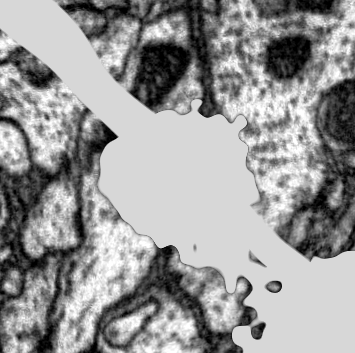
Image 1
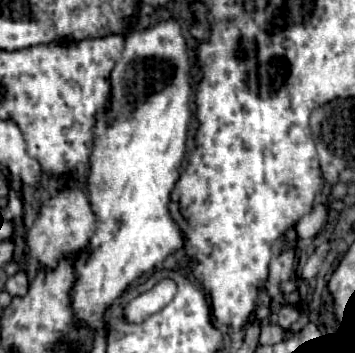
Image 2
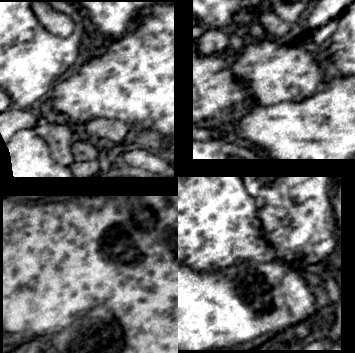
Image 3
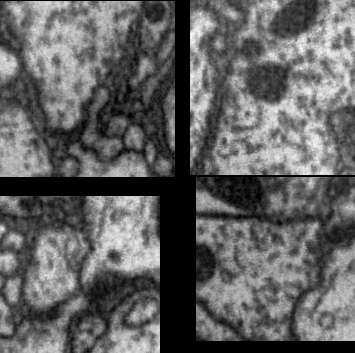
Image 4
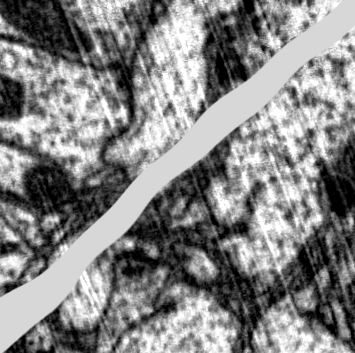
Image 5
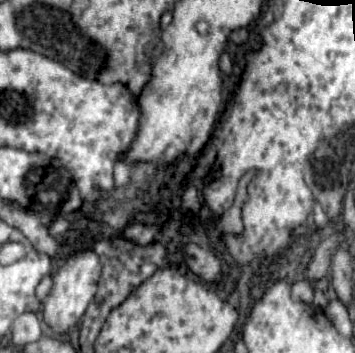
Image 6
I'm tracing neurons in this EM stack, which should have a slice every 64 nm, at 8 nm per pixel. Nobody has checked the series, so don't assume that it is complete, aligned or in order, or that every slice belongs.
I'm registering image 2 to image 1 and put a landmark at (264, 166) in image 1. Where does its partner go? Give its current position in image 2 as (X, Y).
(251, 180)

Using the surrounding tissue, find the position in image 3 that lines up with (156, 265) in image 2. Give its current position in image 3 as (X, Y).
(82, 9)

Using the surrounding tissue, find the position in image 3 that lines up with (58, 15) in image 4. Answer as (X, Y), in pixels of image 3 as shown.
(7, 258)

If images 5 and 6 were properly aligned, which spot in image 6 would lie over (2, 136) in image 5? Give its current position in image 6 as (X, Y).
(6, 141)

